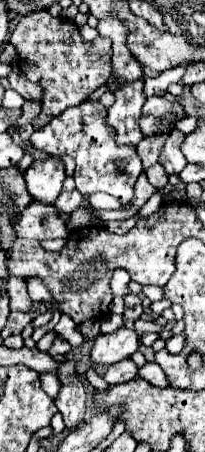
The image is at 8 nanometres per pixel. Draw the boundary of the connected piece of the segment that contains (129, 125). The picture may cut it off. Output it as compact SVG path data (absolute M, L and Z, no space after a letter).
M144 80L128 82L126 86L122 86L122 90L114 90L116 102L108 108L108 124L116 130L118 144L138 144L144 138L138 126L142 106L146 102L142 86Z

